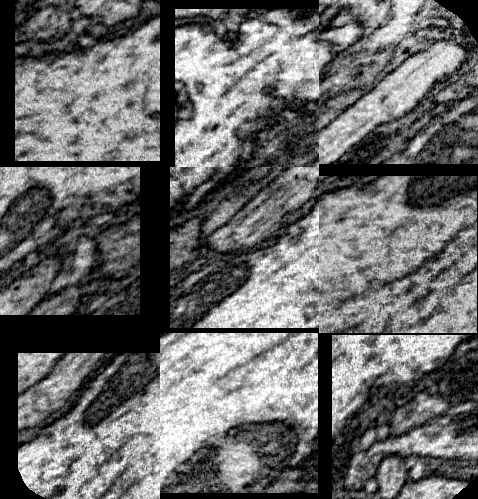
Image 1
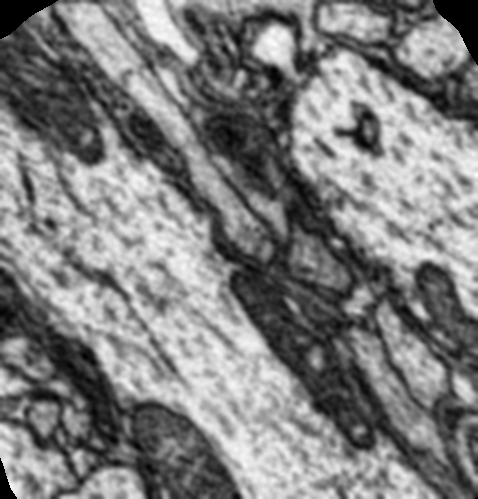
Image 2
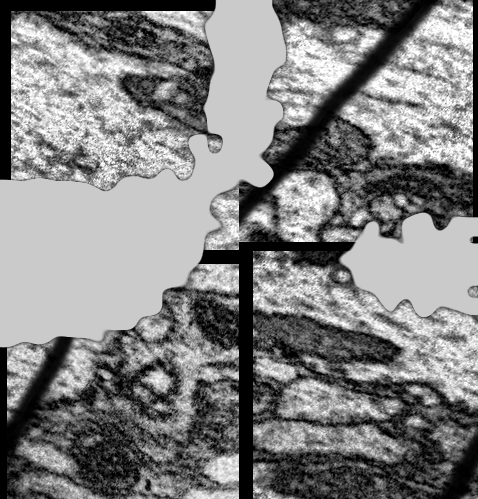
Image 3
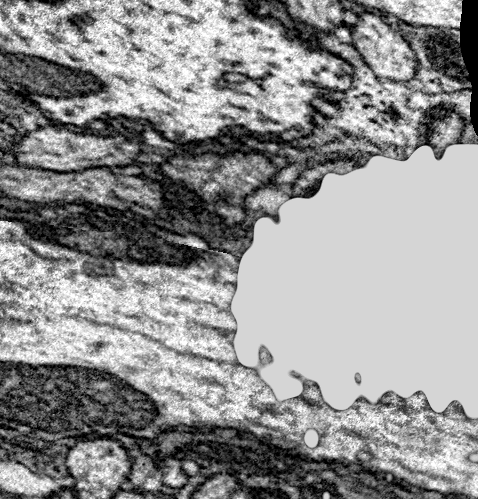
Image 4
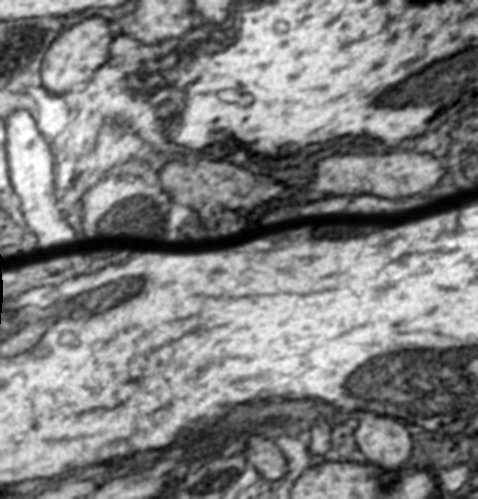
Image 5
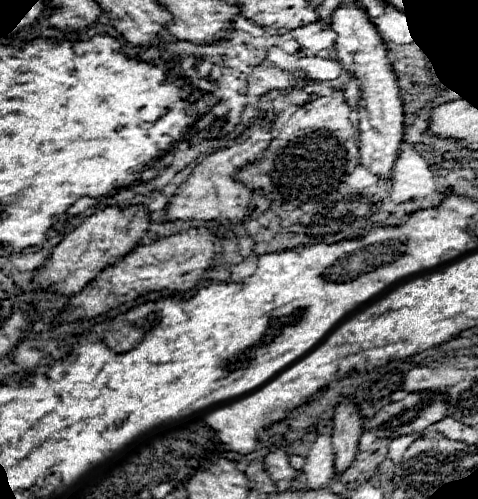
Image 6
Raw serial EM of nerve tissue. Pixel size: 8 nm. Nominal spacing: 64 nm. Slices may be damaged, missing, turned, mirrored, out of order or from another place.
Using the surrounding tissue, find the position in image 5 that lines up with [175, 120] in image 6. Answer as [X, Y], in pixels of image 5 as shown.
[221, 111]

